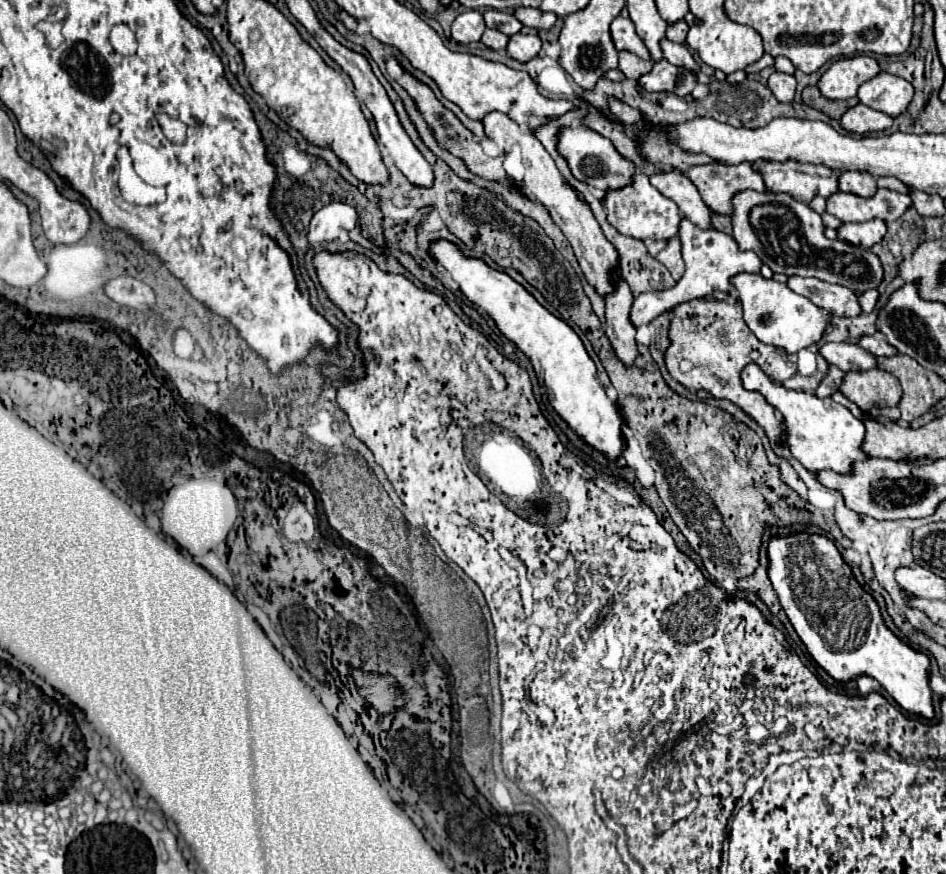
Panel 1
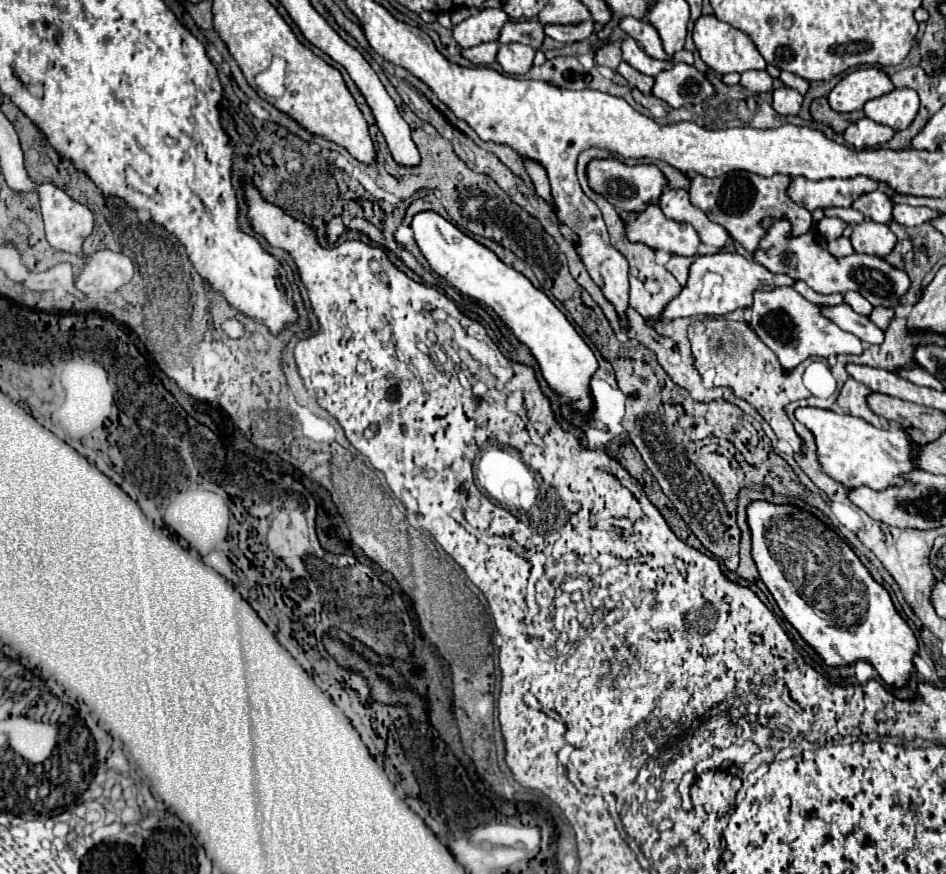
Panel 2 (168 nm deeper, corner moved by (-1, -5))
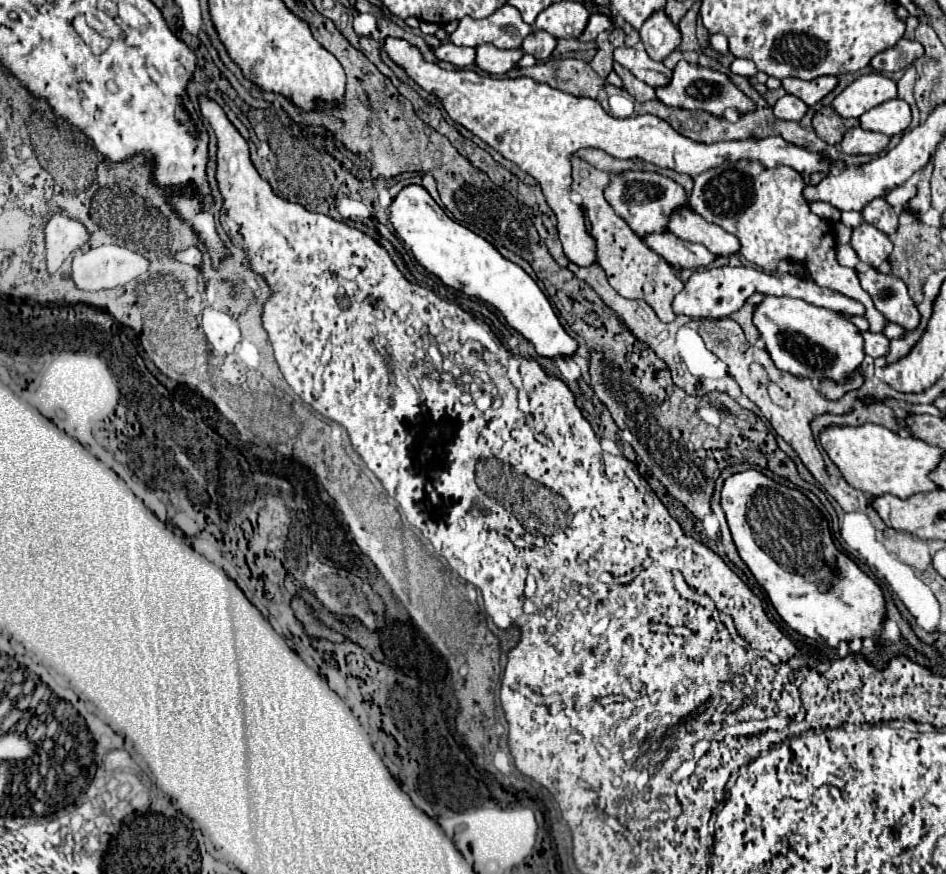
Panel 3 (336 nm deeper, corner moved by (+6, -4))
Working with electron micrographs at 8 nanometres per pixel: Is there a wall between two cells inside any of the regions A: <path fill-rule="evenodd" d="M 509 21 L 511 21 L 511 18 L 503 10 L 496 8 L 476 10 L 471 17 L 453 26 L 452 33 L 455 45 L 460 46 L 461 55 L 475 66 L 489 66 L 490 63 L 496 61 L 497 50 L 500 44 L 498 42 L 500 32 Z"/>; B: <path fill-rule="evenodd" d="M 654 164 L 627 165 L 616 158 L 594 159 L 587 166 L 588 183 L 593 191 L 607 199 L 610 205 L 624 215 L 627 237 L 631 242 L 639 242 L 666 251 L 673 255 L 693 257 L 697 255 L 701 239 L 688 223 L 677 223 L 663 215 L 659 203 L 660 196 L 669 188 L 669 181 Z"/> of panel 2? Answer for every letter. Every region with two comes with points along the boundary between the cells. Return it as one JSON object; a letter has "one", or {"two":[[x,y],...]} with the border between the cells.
{"A":{"two":[[497,42],[488,40],[474,46],[460,48]]},"B":{"two":[[658,206],[649,203],[641,211],[629,212],[625,216]]}}

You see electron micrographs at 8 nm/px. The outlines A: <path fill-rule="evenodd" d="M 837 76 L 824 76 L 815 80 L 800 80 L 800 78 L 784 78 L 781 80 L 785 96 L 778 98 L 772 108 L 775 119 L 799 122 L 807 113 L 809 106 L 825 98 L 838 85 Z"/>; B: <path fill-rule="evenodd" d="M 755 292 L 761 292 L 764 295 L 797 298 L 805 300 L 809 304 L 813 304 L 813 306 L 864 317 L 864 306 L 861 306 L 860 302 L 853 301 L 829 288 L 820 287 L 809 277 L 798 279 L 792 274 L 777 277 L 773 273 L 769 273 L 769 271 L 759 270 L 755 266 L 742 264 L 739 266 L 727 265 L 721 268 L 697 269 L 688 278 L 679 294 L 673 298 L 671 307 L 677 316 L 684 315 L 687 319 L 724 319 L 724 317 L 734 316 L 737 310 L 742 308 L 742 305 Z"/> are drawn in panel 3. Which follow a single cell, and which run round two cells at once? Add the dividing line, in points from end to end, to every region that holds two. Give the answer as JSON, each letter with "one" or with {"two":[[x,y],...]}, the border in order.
{"A":{"two":[[786,93],[795,95],[808,107]]},"B":"one"}

